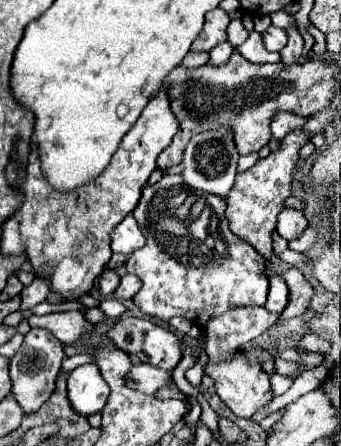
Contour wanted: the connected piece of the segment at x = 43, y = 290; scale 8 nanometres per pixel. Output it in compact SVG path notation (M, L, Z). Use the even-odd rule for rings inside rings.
M37 276L31 286L23 288L23 292L21 292L21 300L23 300L23 302L21 302L21 308L19 308L19 310L29 310L29 308L33 308L35 304L45 302L47 296L49 296L49 292L51 292L49 280Z

